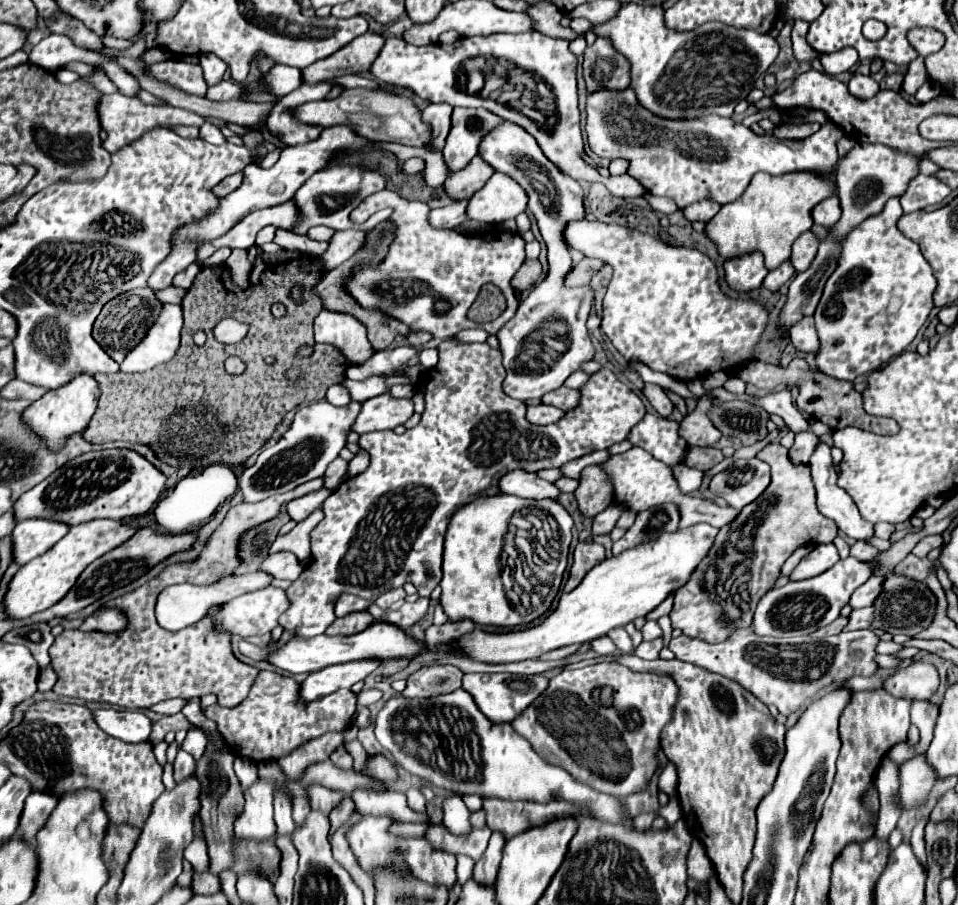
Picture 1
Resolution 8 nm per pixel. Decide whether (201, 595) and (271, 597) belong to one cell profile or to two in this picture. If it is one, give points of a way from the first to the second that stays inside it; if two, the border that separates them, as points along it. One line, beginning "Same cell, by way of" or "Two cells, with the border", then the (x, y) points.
Two cells, with the border (221, 606), (230, 602), (233, 598), (238, 598), (243, 594), (254, 592), (261, 588), (268, 588), (271, 585)

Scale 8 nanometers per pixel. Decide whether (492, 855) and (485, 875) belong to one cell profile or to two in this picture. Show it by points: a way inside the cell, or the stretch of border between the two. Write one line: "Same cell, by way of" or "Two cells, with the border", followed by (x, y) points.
Same cell, by way of (488, 866)

